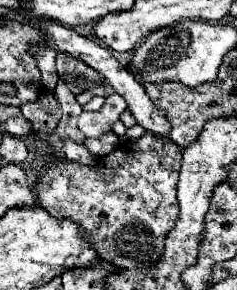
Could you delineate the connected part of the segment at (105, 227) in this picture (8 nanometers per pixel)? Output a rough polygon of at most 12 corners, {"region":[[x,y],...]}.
{"region":[[144,133],[94,167],[54,159],[36,197],[104,261],[154,267],[182,149]]}

